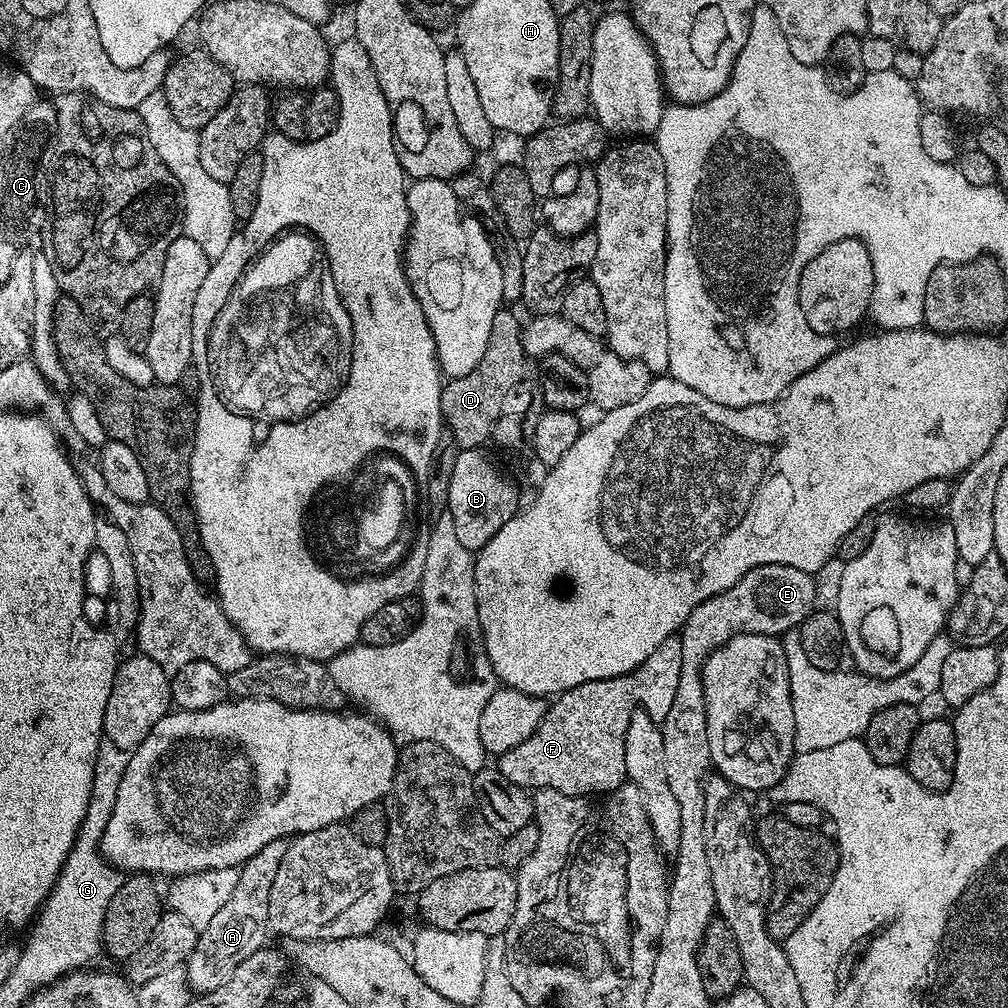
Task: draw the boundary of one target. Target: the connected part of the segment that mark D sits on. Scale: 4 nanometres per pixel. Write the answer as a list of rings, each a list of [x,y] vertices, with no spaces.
[[[502,306],[498,314],[494,314],[494,323],[490,325],[490,342],[486,346],[486,354],[482,354],[482,362],[478,362],[478,366],[474,366],[470,374],[451,377],[440,390],[440,415],[447,431],[451,432],[453,438],[456,439],[457,448],[461,450],[480,448],[484,446],[484,443],[489,443],[492,428],[496,425],[496,419],[500,417],[502,398],[506,398],[506,394],[510,394],[510,390],[514,390],[514,386],[526,376],[524,372],[526,357],[522,346],[522,334],[524,333],[522,320],[519,320],[508,308],[511,307]]]

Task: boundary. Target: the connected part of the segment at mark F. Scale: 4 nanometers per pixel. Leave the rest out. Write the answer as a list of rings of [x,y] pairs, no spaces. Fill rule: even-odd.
[[[625,677],[582,682],[582,686],[561,692],[547,705],[538,730],[534,730],[526,742],[521,742],[519,746],[514,746],[514,750],[506,750],[499,756],[500,773],[510,778],[514,786],[525,790],[549,788],[567,796],[585,798],[596,794],[592,792],[615,792],[626,780],[626,726],[630,726],[630,718],[637,708],[637,703],[631,698],[631,686]]]

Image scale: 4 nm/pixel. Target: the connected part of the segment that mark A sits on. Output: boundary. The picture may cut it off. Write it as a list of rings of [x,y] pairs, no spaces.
[[[278,839],[267,843],[252,859],[248,859],[238,870],[238,883],[230,894],[229,901],[214,914],[212,921],[202,928],[196,937],[195,950],[188,957],[184,969],[189,987],[198,994],[216,990],[227,983],[234,974],[235,967],[245,958],[250,958],[255,950],[267,945],[269,929],[270,890],[273,889],[275,875],[289,843]]]

